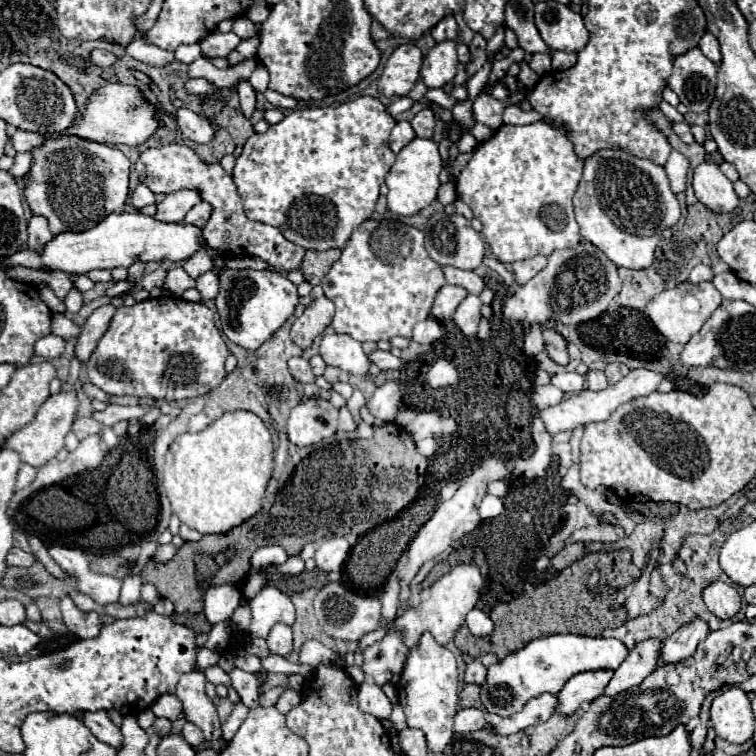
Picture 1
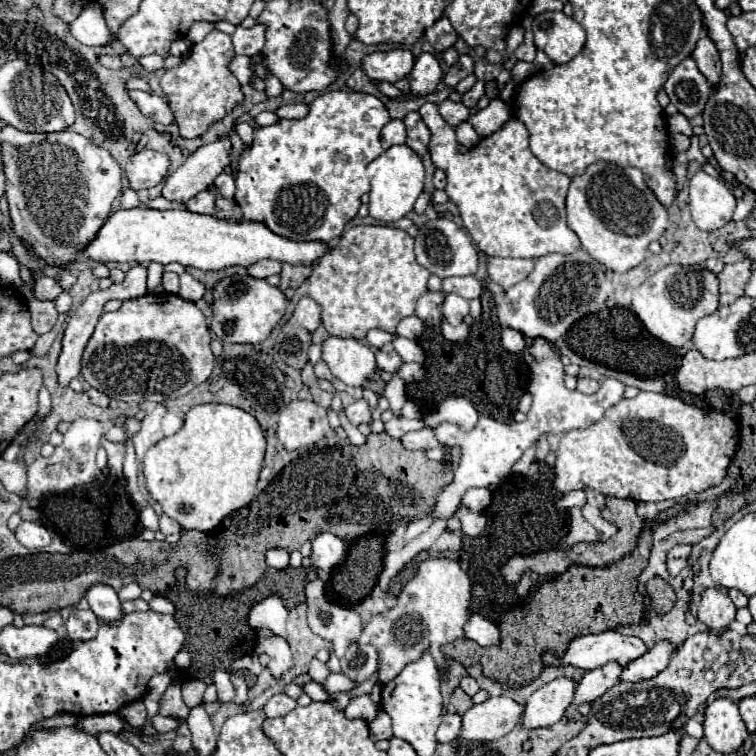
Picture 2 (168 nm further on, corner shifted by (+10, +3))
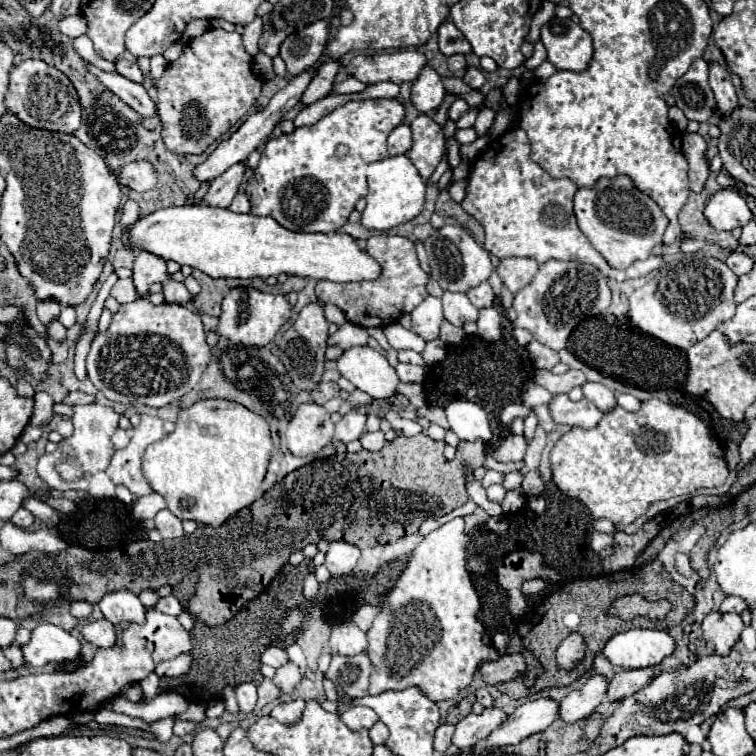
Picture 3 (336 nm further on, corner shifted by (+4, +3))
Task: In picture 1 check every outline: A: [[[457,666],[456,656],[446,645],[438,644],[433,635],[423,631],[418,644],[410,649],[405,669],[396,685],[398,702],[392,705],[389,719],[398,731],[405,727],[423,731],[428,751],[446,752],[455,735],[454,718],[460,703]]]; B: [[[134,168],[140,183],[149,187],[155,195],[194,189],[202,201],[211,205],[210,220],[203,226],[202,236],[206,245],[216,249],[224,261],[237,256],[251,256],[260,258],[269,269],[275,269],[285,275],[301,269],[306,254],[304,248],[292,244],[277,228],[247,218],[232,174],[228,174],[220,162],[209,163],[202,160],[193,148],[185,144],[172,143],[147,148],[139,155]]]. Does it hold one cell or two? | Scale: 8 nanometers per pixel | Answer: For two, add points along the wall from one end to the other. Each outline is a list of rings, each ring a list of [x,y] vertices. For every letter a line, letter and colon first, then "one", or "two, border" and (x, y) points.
A: two, border (398, 700), (402, 706), (407, 726)
B: one

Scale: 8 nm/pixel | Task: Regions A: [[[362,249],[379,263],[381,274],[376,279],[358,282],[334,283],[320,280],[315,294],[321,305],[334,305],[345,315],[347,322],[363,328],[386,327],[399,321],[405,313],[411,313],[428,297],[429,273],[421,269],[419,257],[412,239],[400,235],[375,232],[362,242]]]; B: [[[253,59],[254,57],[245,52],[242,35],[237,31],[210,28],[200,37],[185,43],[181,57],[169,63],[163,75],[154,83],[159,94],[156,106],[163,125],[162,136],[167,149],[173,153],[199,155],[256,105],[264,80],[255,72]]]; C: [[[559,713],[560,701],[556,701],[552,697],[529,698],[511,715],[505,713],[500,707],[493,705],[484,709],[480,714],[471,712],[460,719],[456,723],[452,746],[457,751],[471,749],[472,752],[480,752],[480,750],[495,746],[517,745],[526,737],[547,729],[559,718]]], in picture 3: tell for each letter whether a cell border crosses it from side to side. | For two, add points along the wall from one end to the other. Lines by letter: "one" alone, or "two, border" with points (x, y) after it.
A: one
B: one
C: two, border (508, 715), (485, 739), (480, 740), (470, 748)

